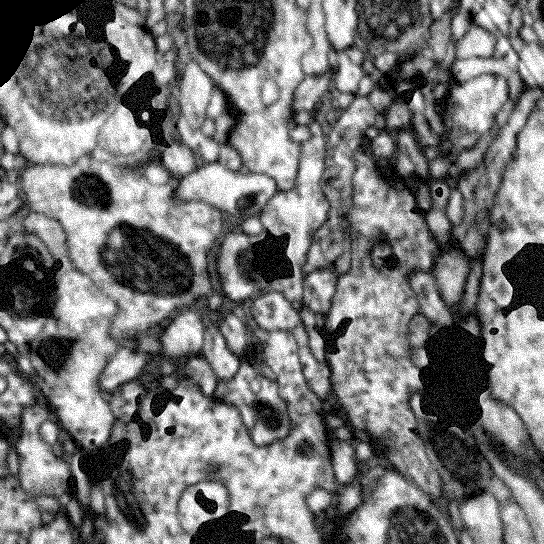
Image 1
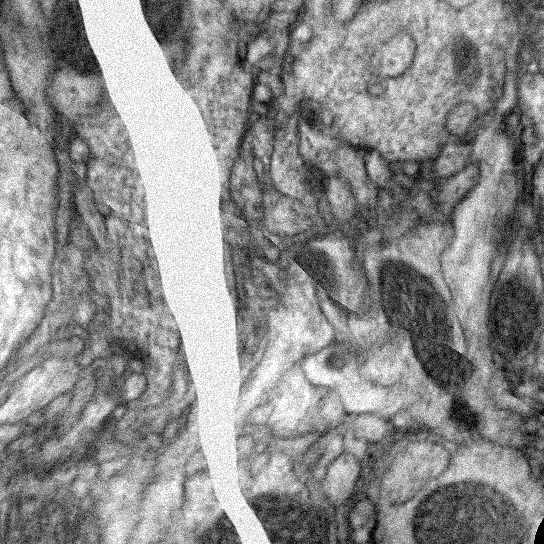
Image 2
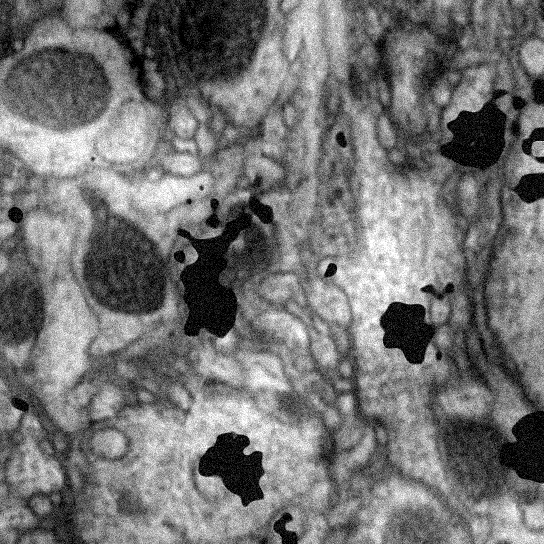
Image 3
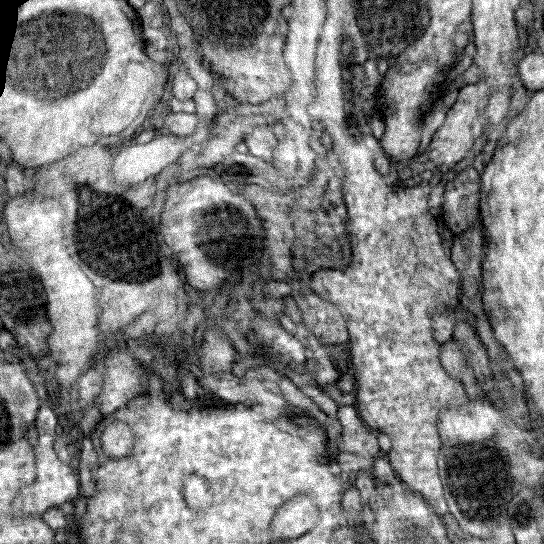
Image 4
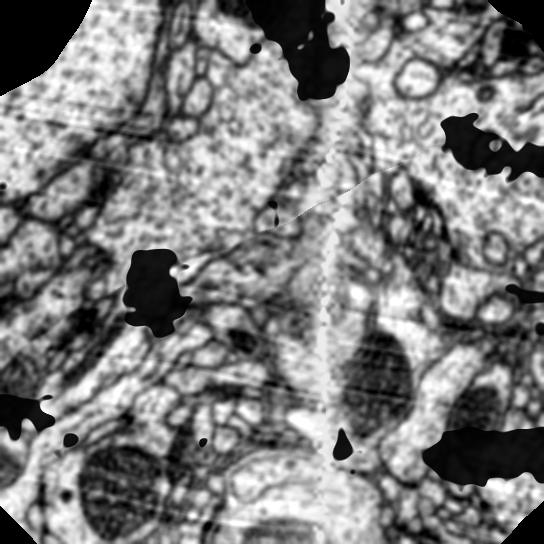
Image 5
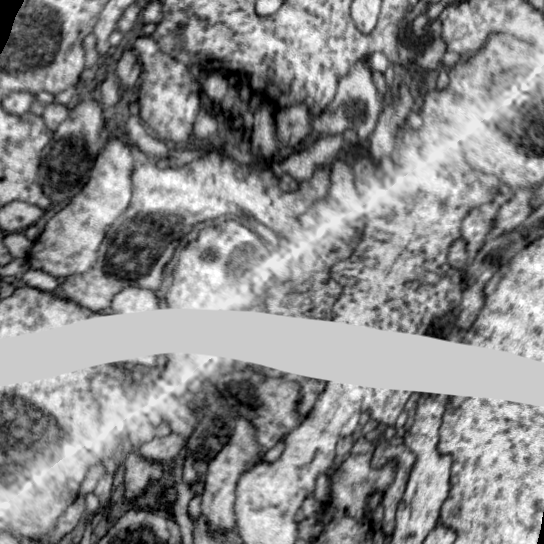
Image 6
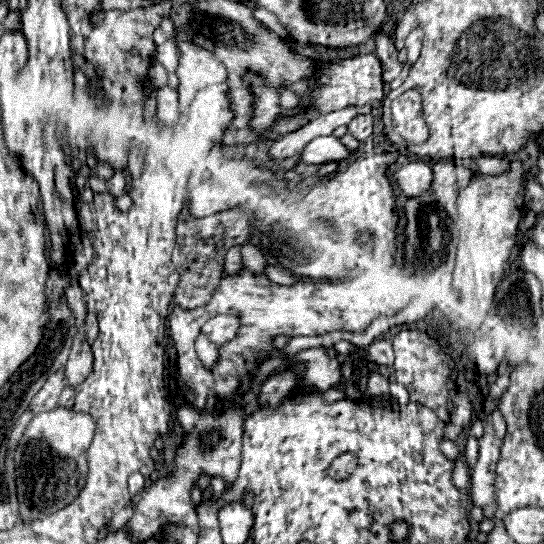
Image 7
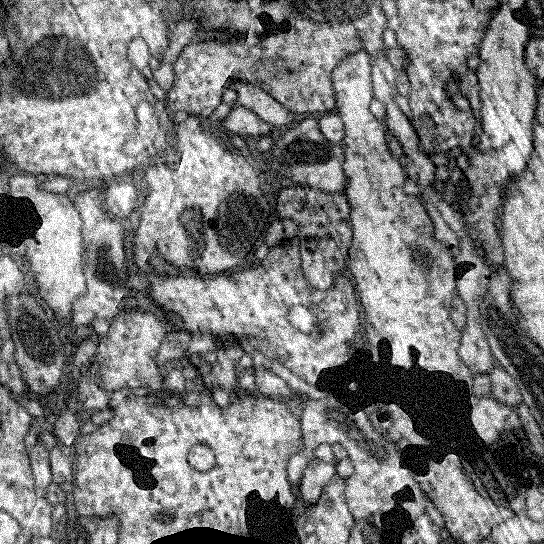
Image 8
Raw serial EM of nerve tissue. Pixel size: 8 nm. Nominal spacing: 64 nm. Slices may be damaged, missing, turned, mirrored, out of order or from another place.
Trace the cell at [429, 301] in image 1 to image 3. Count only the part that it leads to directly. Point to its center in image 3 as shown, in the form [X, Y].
[462, 312]

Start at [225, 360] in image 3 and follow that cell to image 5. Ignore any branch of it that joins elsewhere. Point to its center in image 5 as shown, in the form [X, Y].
[401, 187]

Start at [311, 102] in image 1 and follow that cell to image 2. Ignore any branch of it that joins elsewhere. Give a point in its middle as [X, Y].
[242, 446]

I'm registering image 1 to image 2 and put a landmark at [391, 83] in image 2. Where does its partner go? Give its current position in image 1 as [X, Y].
[194, 477]

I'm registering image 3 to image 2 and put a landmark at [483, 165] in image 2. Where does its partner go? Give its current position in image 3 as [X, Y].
[74, 404]

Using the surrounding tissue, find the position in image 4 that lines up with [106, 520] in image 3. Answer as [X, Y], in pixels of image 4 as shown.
[115, 526]

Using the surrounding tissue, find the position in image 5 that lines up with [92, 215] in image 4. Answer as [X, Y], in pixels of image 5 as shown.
[372, 415]

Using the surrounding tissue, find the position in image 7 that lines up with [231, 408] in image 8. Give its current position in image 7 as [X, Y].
[314, 413]

